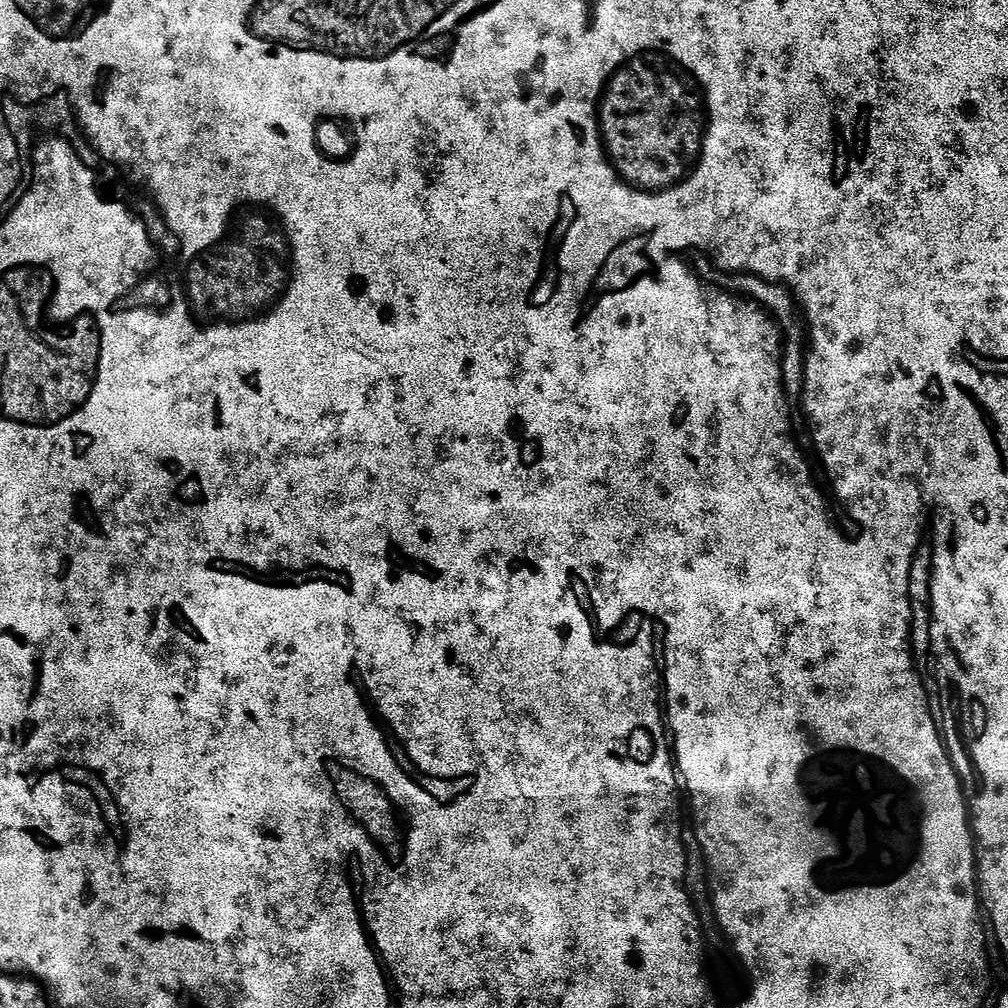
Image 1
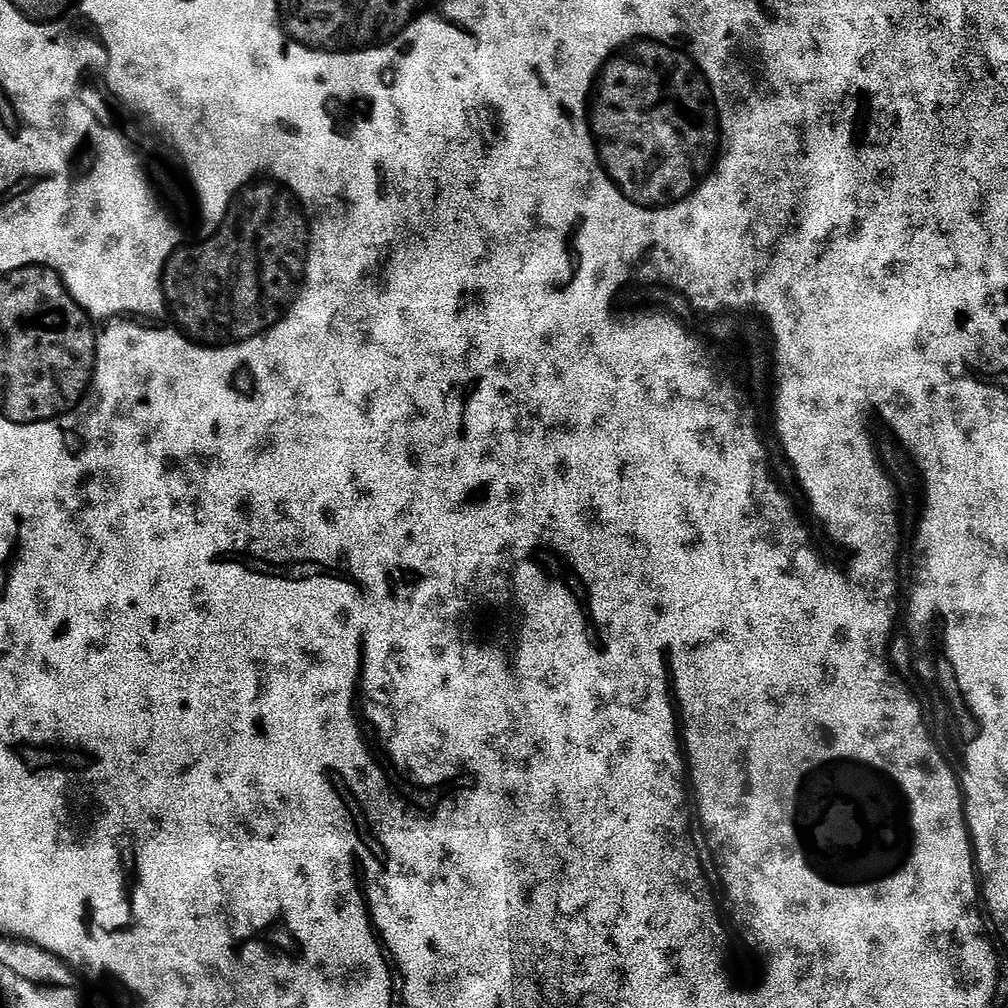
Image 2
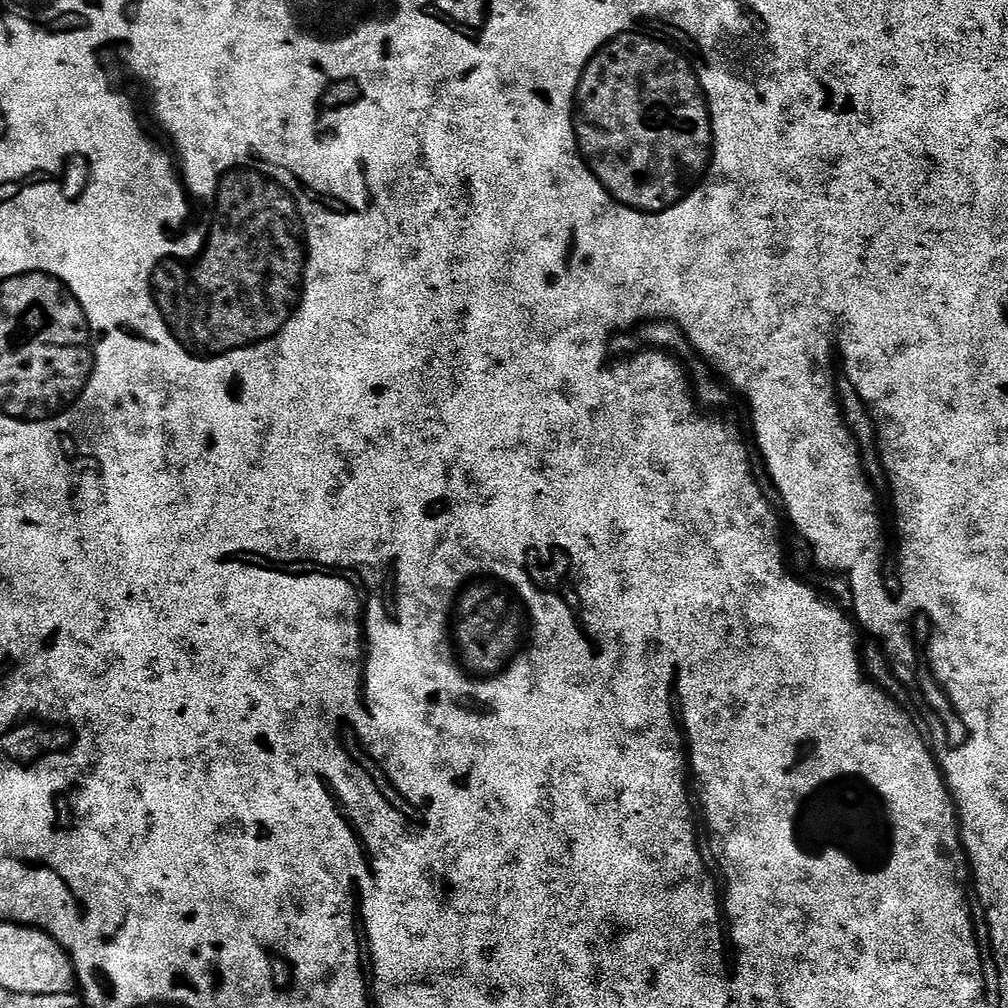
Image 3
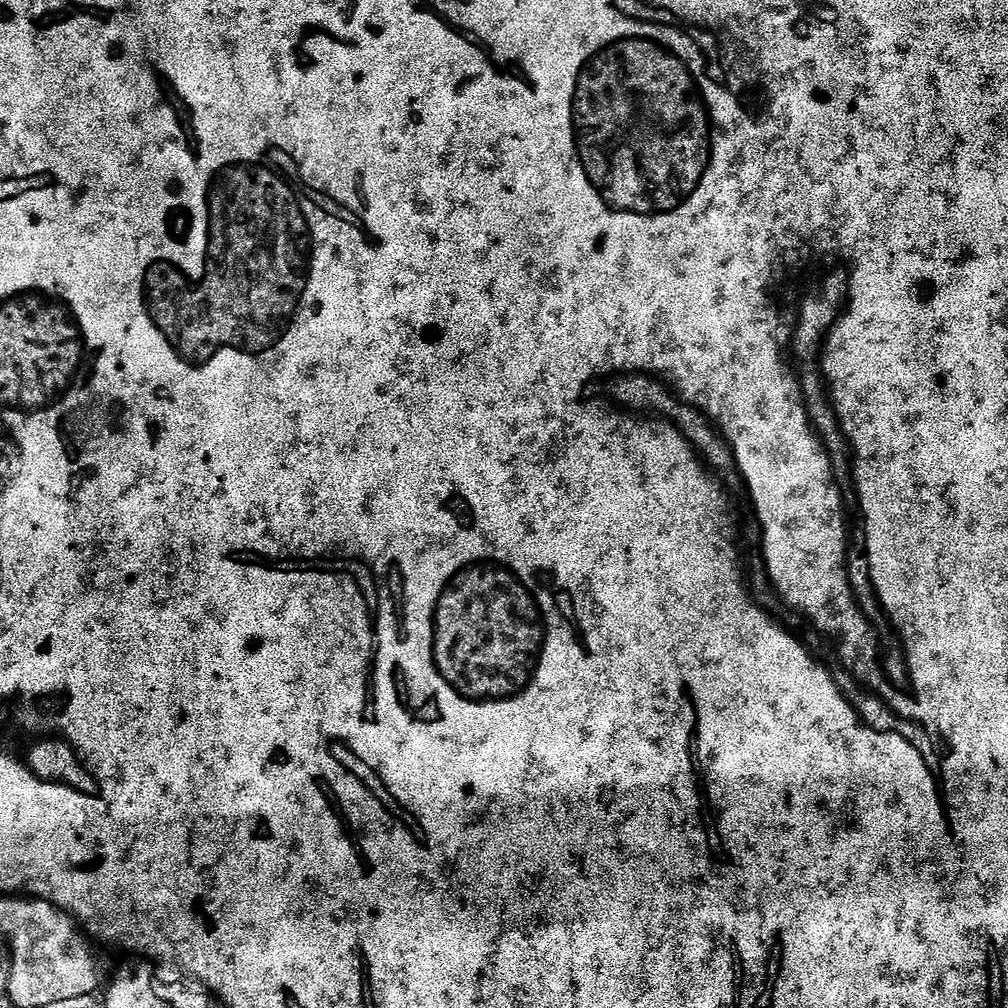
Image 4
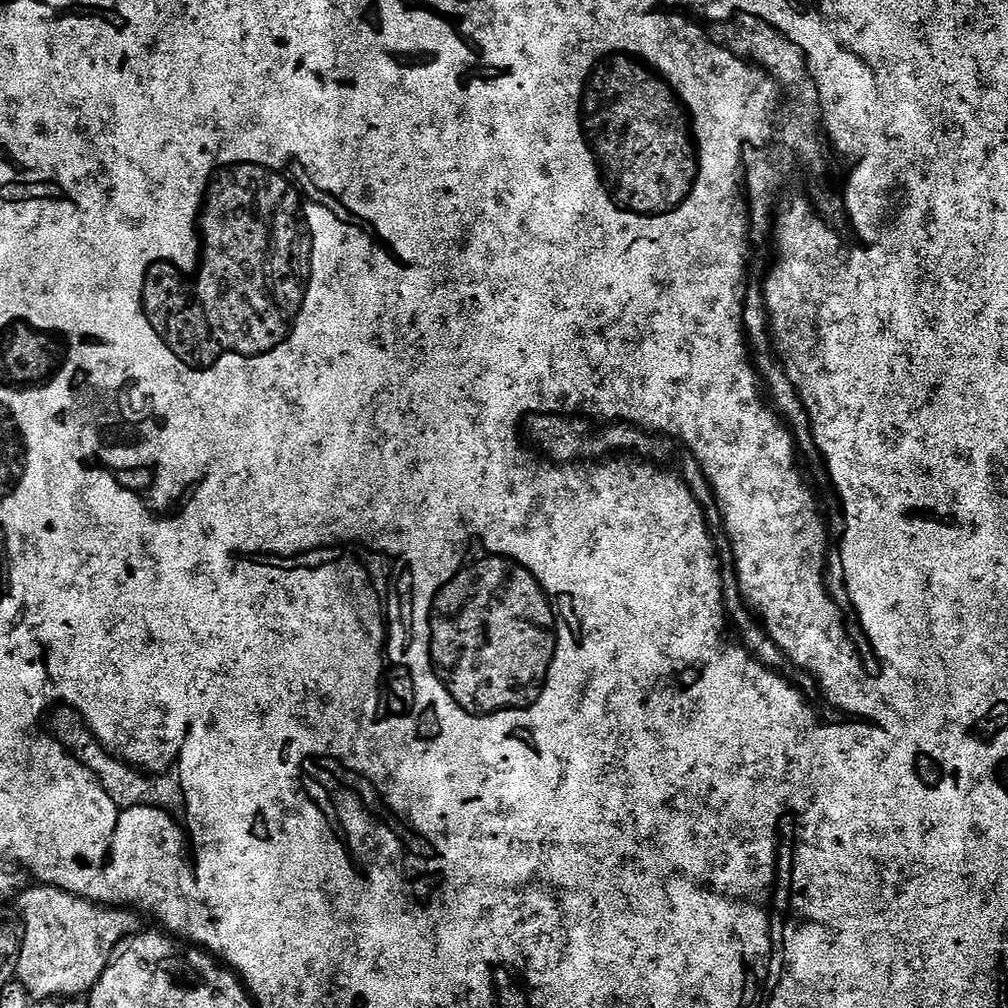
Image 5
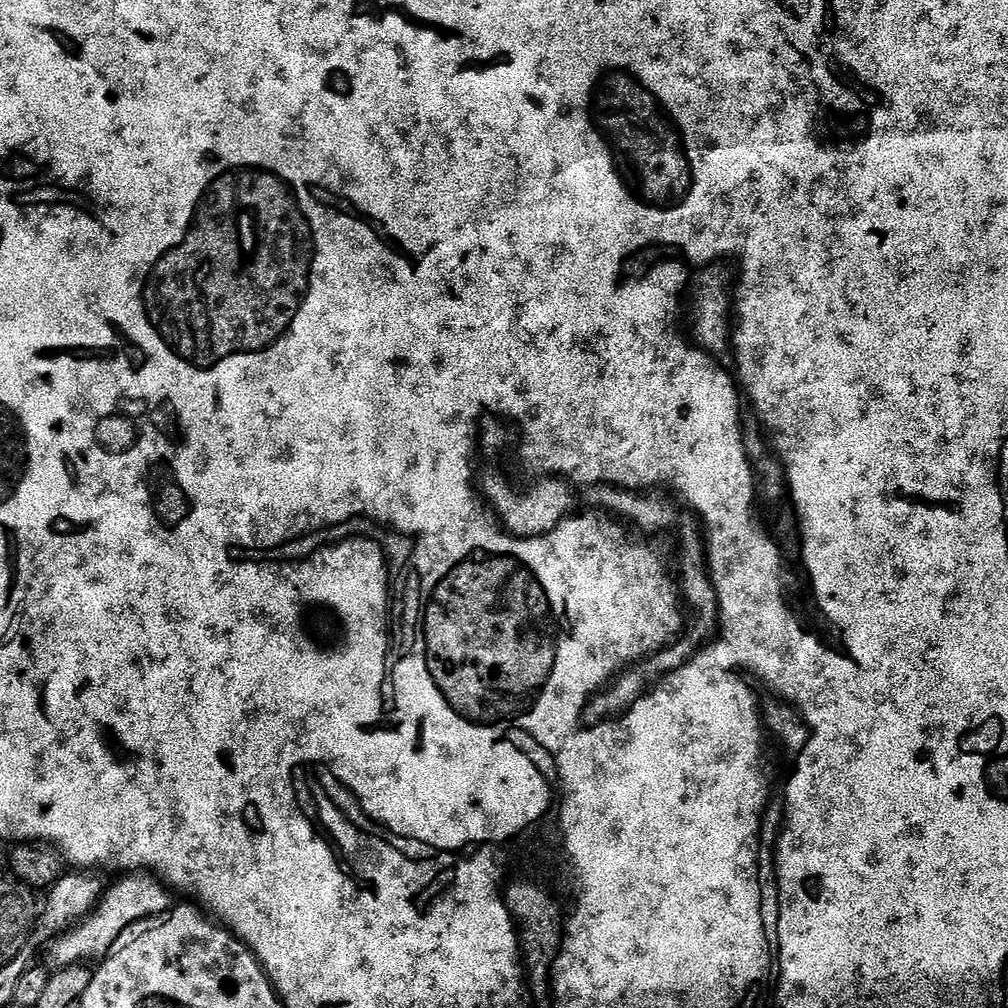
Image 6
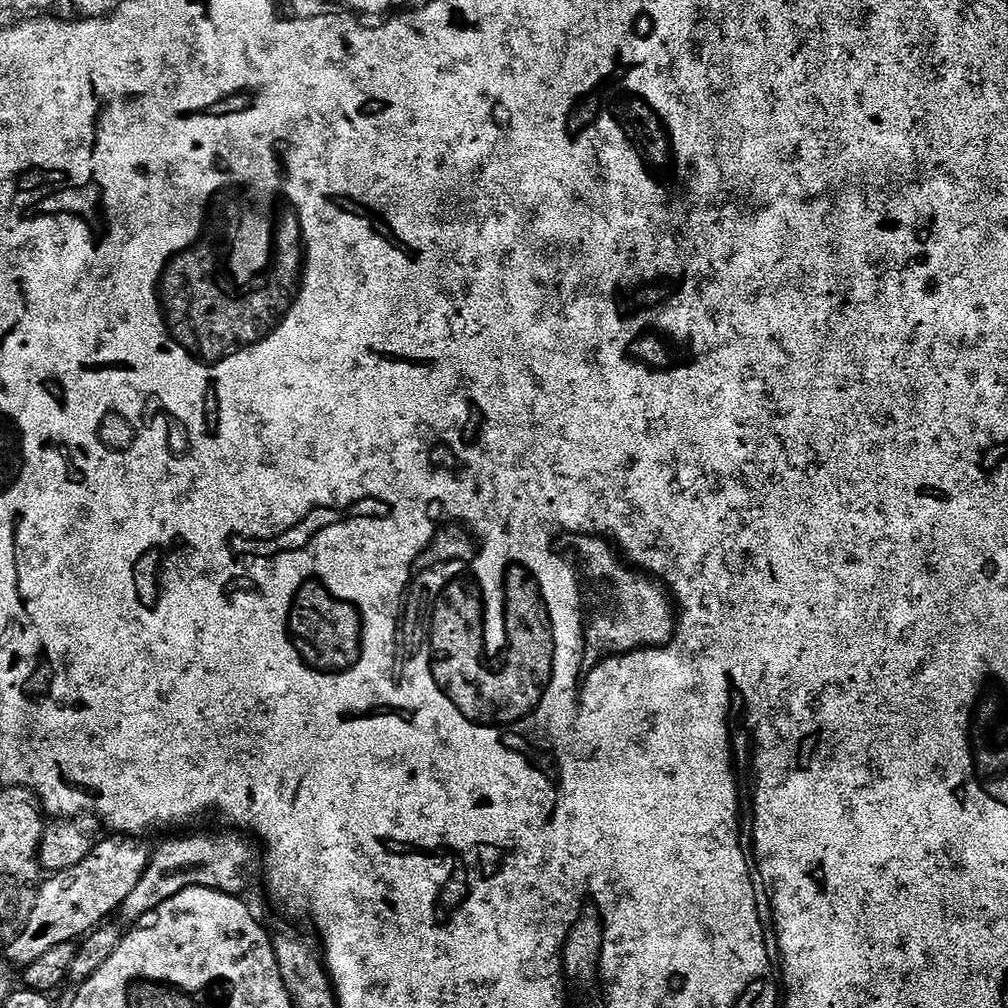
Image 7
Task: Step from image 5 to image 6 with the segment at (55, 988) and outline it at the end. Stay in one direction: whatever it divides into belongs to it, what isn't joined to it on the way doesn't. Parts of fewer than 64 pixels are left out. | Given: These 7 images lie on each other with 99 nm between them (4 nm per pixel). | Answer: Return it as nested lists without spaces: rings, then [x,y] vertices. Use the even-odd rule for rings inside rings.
[[[131,872],[127,873],[120,882],[114,886],[109,885],[105,889],[104,895],[101,896],[99,903],[86,915],[79,923],[69,928],[67,931],[60,933],[49,943],[47,963],[53,968],[65,968],[67,965],[79,964],[82,961],[90,962],[92,958],[97,960],[107,957],[113,948],[119,943],[120,937],[130,926],[140,920],[146,918],[156,918],[163,915],[173,905],[174,900],[171,900],[171,891],[167,888],[162,880],[155,873],[150,872]]]

